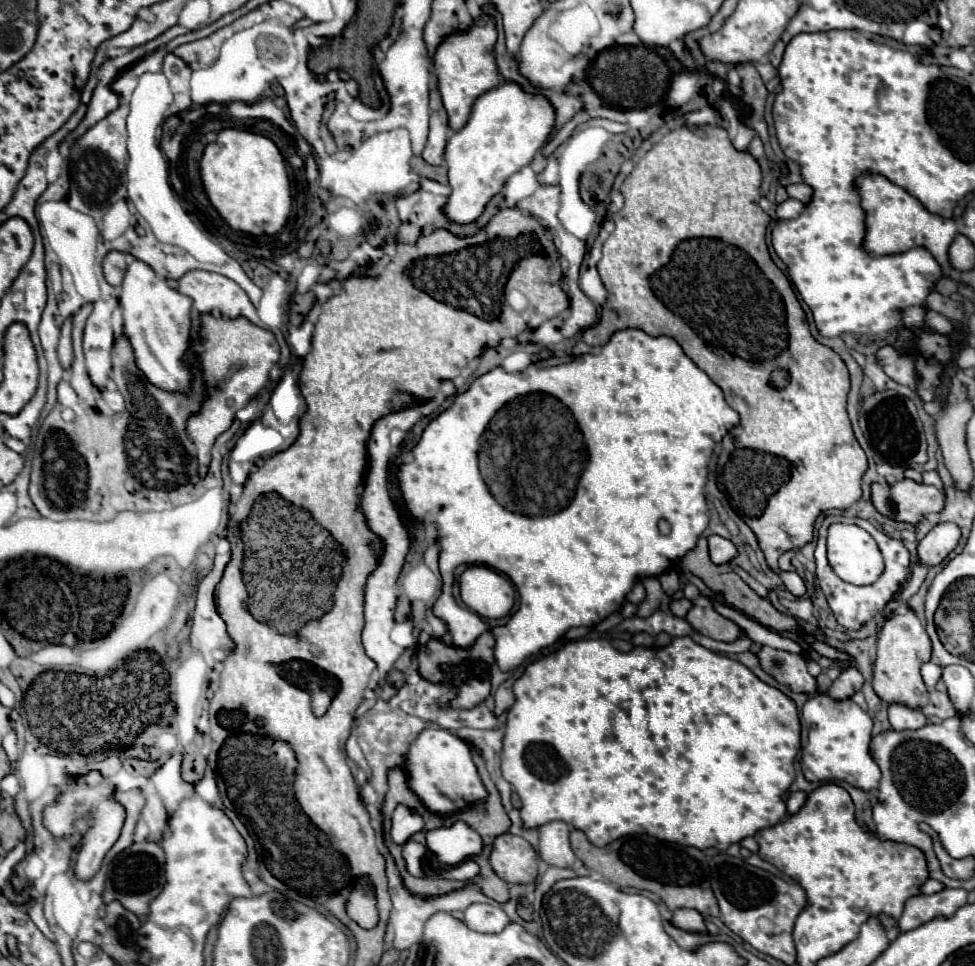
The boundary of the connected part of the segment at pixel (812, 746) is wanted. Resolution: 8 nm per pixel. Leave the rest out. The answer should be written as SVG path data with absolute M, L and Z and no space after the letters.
M817 695L803 705L801 713L809 729L809 741L801 751L803 773L809 781L847 781L865 791L879 787L881 771L869 753L873 721L857 703Z

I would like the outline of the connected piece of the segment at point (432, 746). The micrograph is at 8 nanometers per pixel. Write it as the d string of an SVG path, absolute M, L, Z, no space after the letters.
M427 727L421 731L409 749L409 755L405 755L403 767L409 775L409 789L425 803L425 807L429 807L429 811L437 811L437 815L453 815L453 811L463 811L469 803L477 803L477 799L485 799L487 795L469 745L447 729Z

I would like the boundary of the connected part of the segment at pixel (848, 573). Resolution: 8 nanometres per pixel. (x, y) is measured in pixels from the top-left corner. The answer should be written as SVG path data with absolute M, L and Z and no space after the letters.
M831 525L827 537L827 555L833 571L847 583L863 586L873 583L883 569L883 557L875 539L857 525Z

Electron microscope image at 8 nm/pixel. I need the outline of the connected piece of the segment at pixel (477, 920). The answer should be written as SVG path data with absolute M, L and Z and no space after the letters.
M473 903L465 909L465 925L479 933L501 933L511 921L499 905Z

